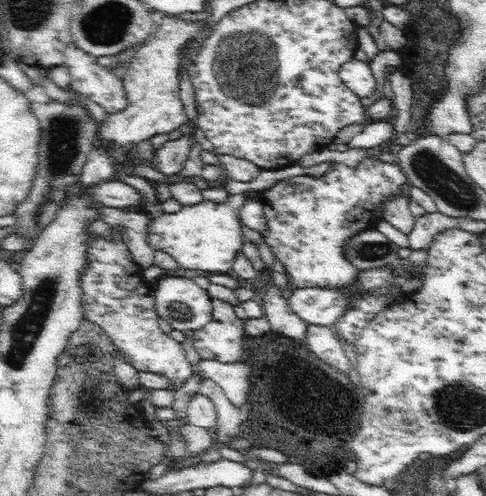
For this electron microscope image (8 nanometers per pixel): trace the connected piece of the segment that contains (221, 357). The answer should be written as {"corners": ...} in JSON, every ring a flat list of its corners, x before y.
{"corners":[[214,299,212,321,194,332,194,348,202,360,235,364,243,356,245,336,244,321,237,317,233,305]]}

